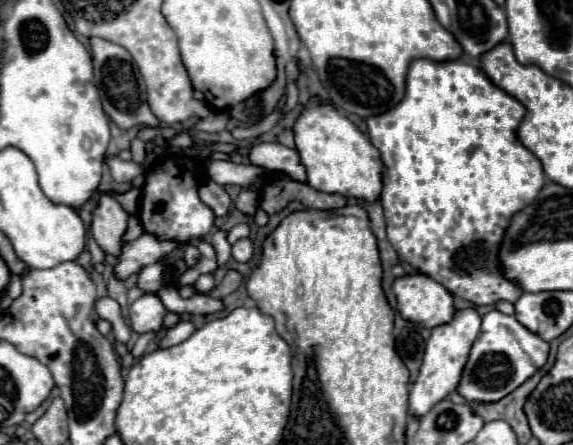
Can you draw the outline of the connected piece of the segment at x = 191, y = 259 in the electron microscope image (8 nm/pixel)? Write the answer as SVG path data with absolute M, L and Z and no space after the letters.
M188 243L186 247L184 247L184 263L186 263L186 267L194 267L196 263L198 263L198 259L200 259L200 251L198 251L198 247L196 245L192 245L192 243Z

